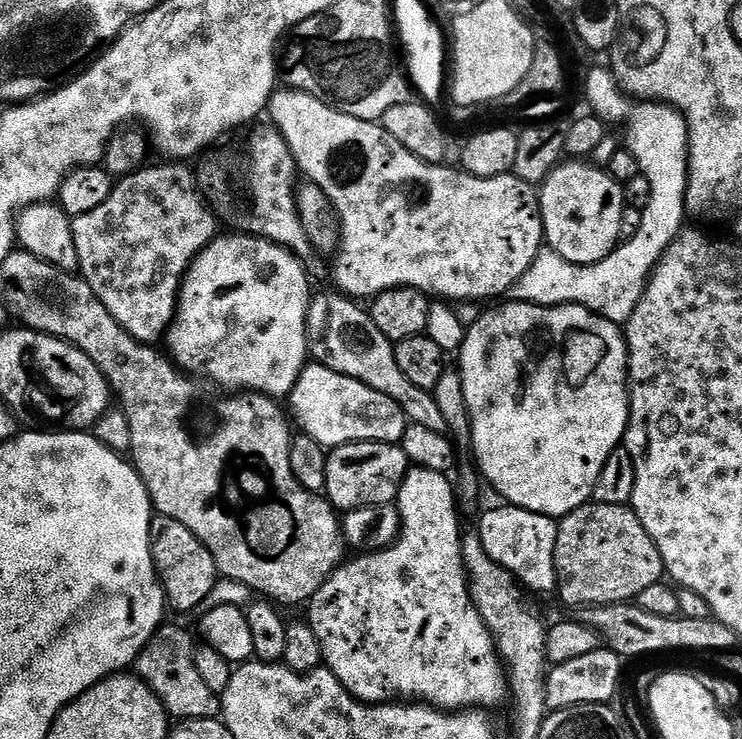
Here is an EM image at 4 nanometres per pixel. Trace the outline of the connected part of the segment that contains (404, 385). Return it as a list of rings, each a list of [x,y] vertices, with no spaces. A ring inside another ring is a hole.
[[[332,292],[313,295],[308,306],[308,350],[311,359],[338,374],[346,374],[346,378],[354,378],[370,386],[370,390],[378,390],[378,394],[386,394],[386,398],[394,398],[411,423],[424,426],[426,430],[447,433],[446,418],[442,418],[442,409],[438,407],[435,395],[429,389],[414,386],[414,382],[398,370],[393,341],[388,340],[378,326],[374,326],[371,311],[367,307],[359,308],[355,299]]]

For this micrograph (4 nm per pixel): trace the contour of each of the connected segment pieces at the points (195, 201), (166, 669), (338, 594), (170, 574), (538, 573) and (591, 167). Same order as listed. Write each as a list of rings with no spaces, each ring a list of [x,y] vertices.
[[[184,162],[160,163],[164,164],[156,164],[153,168],[141,166],[136,171],[129,172],[127,176],[117,179],[110,198],[106,198],[106,202],[102,202],[100,206],[90,210],[89,213],[71,217],[74,245],[78,252],[78,262],[80,264],[78,269],[79,275],[88,283],[90,290],[94,290],[94,294],[100,299],[102,306],[106,306],[106,310],[110,310],[110,314],[120,323],[122,330],[129,332],[140,343],[151,345],[155,345],[157,343],[156,339],[159,336],[161,339],[172,324],[172,320],[176,316],[176,305],[180,298],[184,278],[187,276],[189,268],[192,267],[196,256],[218,235],[215,220],[217,217],[214,215],[213,209],[206,203],[204,193],[200,191],[197,173],[195,171],[191,172],[187,168],[189,165]]]
[[[168,622],[156,631],[156,637],[140,651],[134,665],[140,679],[145,680],[164,703],[169,717],[180,722],[211,720],[219,717],[222,712],[220,696],[214,690],[210,690],[210,686],[206,686],[205,680],[202,679],[202,674],[198,674],[197,647],[197,641],[192,641],[192,636],[186,629]]]
[[[417,466],[409,467],[404,475],[404,481],[400,484],[398,497],[398,509],[400,513],[399,537],[391,547],[383,551],[369,551],[360,554],[357,560],[349,559],[340,565],[332,577],[313,594],[307,605],[307,623],[311,625],[318,642],[321,643],[323,663],[336,675],[336,680],[342,682],[342,686],[351,696],[363,700],[365,704],[386,704],[389,702],[423,702],[433,708],[459,712],[461,710],[492,710],[495,704],[504,700],[504,692],[509,691],[510,685],[506,679],[504,665],[500,659],[500,653],[496,651],[496,644],[492,640],[492,631],[484,624],[484,619],[478,614],[478,610],[472,601],[472,593],[464,571],[464,559],[460,553],[460,541],[462,539],[462,527],[456,517],[458,509],[458,497],[451,479],[444,472],[435,472],[428,468]]]
[[[157,515],[154,524],[158,531],[152,542],[152,557],[156,563],[156,574],[170,597],[171,607],[173,604],[180,612],[195,613],[218,579],[214,558],[203,542],[186,526],[182,526],[182,522]]]
[[[505,503],[504,508],[492,508],[480,516],[480,541],[486,546],[486,554],[498,562],[529,593],[557,591],[554,550],[558,546],[559,523],[546,514],[534,514],[534,510],[522,510]]]
[[[580,158],[560,162],[538,188],[540,217],[547,247],[571,264],[602,262],[621,243],[620,227],[626,192],[603,167]]]

